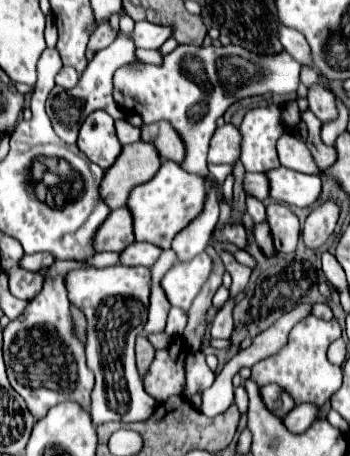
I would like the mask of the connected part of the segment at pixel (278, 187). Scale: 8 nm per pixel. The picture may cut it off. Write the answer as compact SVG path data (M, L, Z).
M277 168L269 170L269 196L277 202L297 206L297 208L309 208L313 206L321 196L321 178L313 174L301 174L289 168Z

